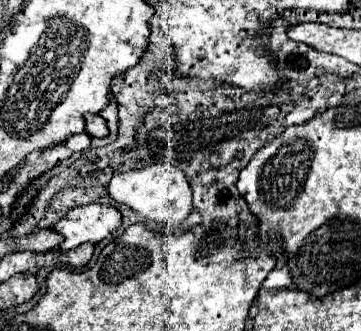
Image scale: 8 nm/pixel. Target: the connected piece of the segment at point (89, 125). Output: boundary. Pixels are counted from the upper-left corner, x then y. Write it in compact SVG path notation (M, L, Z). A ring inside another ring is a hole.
M99 114L93 116L85 116L85 132L93 138L105 138L109 136L109 128L105 124L105 120Z

